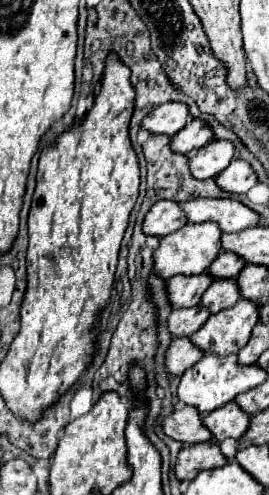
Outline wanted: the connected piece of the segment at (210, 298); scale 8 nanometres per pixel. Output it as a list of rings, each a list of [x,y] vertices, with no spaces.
[[[214,279],[212,285],[206,289],[206,293],[202,295],[200,305],[206,307],[210,313],[218,313],[226,307],[236,305],[236,301],[240,301],[240,291],[236,289],[236,281],[234,279]]]

